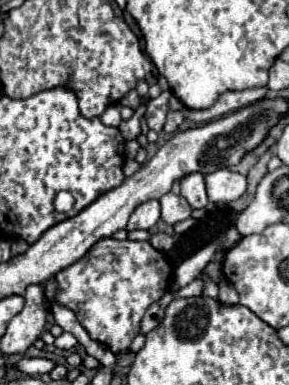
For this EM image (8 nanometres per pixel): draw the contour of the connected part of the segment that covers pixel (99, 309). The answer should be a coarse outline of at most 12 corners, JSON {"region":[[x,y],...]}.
{"region":[[101,239],[57,301],[125,355],[173,269],[149,241]]}

